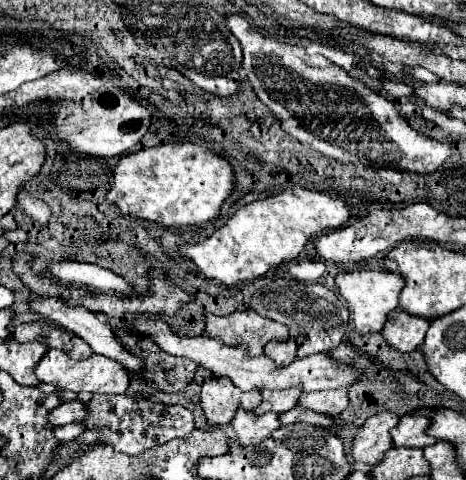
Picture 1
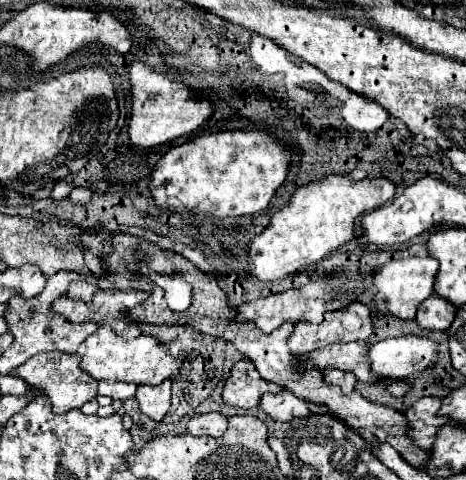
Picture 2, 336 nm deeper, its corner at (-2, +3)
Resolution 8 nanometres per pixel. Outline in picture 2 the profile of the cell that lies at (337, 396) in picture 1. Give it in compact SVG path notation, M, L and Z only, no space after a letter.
M328 367L328 371L324 373L324 379L332 385L338 385L344 393L354 391L354 387L356 387L356 377L350 371L340 371L336 367Z

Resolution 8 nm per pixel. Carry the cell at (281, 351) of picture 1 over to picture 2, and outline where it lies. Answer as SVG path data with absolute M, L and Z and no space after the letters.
M352 303L340 311L326 313L326 319L318 325L296 323L288 347L296 355L306 355L334 343L364 341L372 335L372 327L372 309L364 303Z

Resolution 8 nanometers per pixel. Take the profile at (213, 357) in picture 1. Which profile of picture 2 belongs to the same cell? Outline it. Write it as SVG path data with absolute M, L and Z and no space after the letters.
M408 335L384 339L370 347L372 373L390 379L402 379L430 369L438 361L438 343L428 337Z

